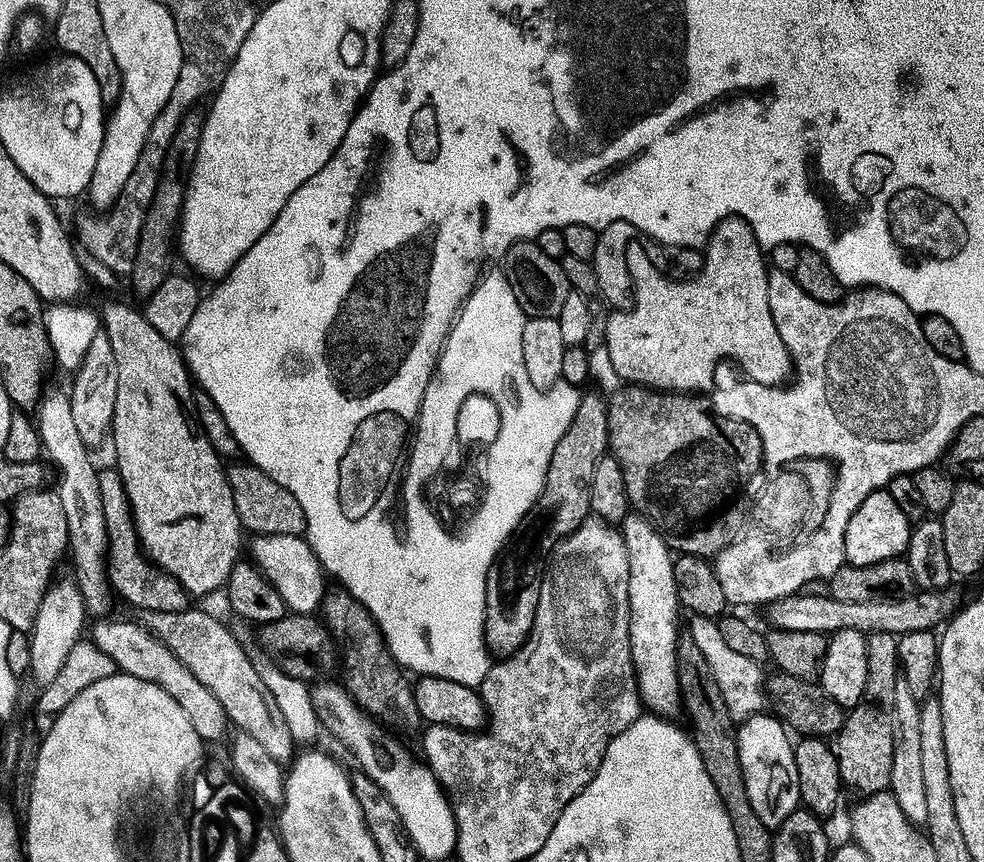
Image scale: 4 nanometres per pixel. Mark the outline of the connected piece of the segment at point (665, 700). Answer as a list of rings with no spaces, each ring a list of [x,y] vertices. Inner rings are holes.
[[[630,514],[624,519],[622,525],[622,531],[624,534],[624,541],[626,542],[627,552],[630,554],[630,606],[631,606],[631,656],[632,661],[635,664],[635,670],[637,674],[637,680],[639,682],[640,699],[643,707],[653,715],[659,716],[661,719],[672,720],[676,715],[681,715],[683,711],[683,692],[680,688],[680,667],[679,667],[679,641],[680,634],[678,634],[678,614],[682,612],[682,605],[677,594],[677,583],[674,579],[674,564],[675,557],[672,555],[672,551],[667,543],[660,537],[660,531],[657,530],[655,524],[648,519],[647,516],[641,516],[639,514]]]

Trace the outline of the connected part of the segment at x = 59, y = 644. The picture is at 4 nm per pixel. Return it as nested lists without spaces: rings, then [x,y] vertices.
[[[73,581],[57,582],[44,595],[38,609],[34,629],[31,632],[30,678],[34,680],[37,691],[43,692],[53,684],[70,652],[83,639],[84,626],[88,613],[78,585]]]

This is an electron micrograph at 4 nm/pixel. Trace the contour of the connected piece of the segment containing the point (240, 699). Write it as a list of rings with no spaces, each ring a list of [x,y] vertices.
[[[189,610],[182,613],[154,613],[147,617],[146,627],[222,702],[229,721],[240,727],[245,736],[254,738],[265,748],[270,758],[288,762],[297,755],[298,741],[292,737],[290,726],[274,711],[274,705],[264,690],[257,665],[252,665],[240,640],[219,620],[208,612]]]

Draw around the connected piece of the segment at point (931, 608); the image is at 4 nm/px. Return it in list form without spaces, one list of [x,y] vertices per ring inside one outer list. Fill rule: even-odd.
[[[797,594],[786,600],[778,600],[767,609],[772,619],[772,628],[781,632],[822,632],[835,634],[842,630],[860,630],[865,634],[888,632],[897,638],[908,636],[912,632],[932,632],[939,622],[944,608],[939,599],[928,598],[923,604],[917,598],[881,598],[864,605],[847,605],[823,596],[808,596]],[[896,599],[896,600],[888,600]]]

